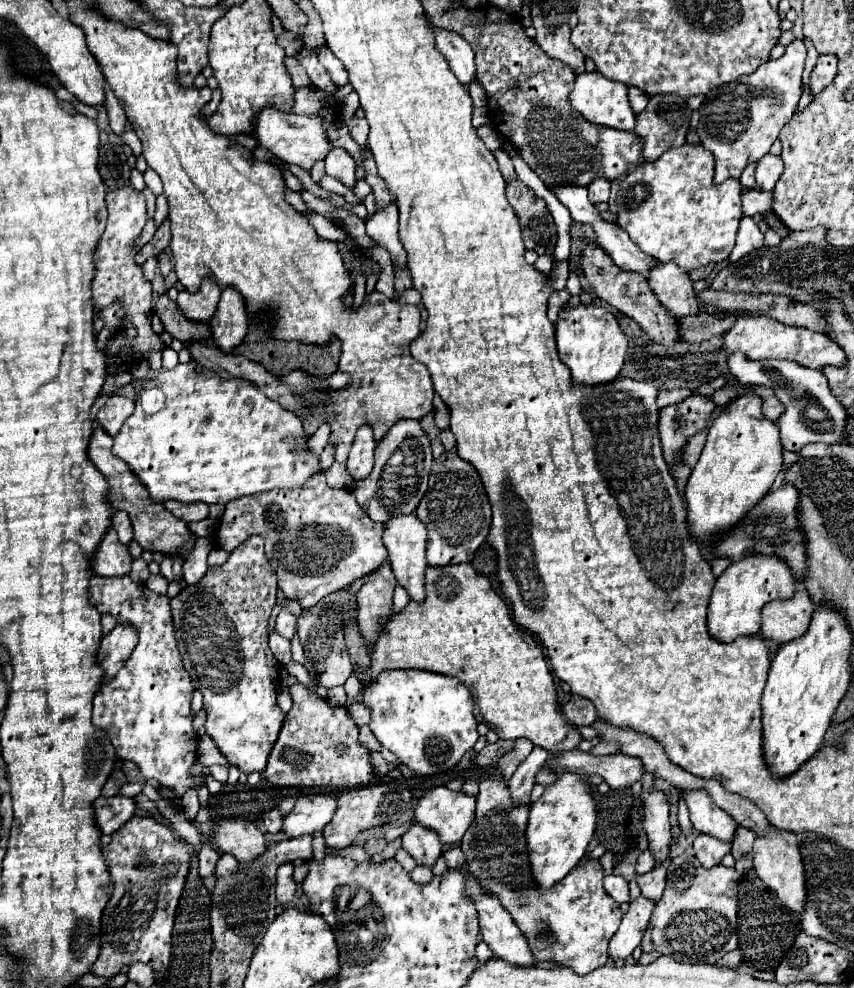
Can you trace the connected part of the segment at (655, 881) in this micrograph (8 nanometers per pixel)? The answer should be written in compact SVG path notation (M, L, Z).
M666 860L662 866L654 868L652 872L648 872L648 874L644 874L644 876L638 876L638 886L640 886L642 894L648 896L648 898L654 900L654 902L658 902L660 896L662 896L668 866L670 866L670 860Z

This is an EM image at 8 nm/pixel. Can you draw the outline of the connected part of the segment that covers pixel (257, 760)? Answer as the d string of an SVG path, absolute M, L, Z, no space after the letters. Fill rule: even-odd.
M252 536L240 544L222 566L208 568L206 576L196 586L186 586L170 600L184 668L188 670L194 688L204 694L204 710L208 712L206 734L216 742L228 764L244 774L264 772L272 744L280 734L280 724L284 724L286 716L276 704L282 668L278 668L280 662L268 648L268 620L276 604L276 594L276 572L272 572L264 554L264 540Z

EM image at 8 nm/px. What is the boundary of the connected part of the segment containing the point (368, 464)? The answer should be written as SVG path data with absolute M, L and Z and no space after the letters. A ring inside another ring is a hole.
M364 426L358 430L356 440L352 444L350 456L348 456L348 472L354 480L364 480L368 478L368 474L372 472L374 466L374 450L376 450L376 442L372 438L372 428Z

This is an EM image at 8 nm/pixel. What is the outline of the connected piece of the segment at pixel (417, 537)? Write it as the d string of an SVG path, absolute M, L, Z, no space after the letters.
M394 516L388 520L384 528L384 546L388 550L388 562L392 566L392 572L398 580L398 584L408 592L410 600L424 602L426 590L424 590L424 574L426 574L426 528L424 524L414 516Z

